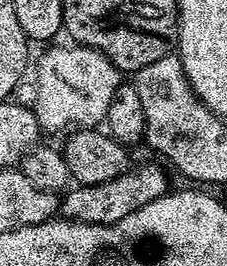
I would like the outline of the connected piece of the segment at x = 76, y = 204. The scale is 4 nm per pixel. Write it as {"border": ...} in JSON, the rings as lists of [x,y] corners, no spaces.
{"border":[[[138,165],[135,169],[133,166],[103,185],[78,185],[71,188],[61,198],[60,213],[63,218],[85,225],[115,225],[132,211],[160,199],[167,191],[166,173],[160,166]]]}

